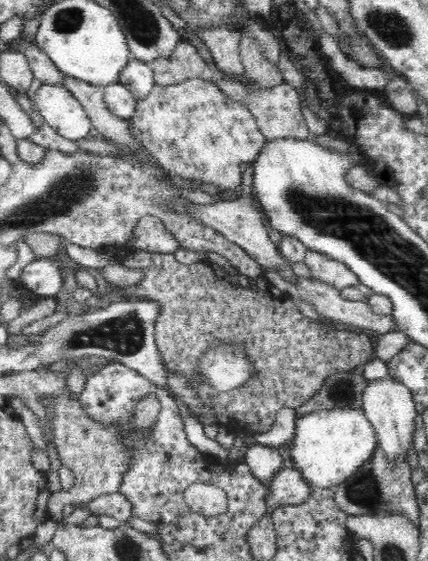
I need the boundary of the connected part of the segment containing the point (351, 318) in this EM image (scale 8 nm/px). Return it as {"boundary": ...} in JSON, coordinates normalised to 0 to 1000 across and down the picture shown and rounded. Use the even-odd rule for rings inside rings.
{"boundary":[[[612,478],[612,490],[652,519],[664,520],[689,535],[701,533],[703,537],[713,537],[713,540],[731,544],[757,576],[773,576],[785,583],[806,583],[808,586],[869,586],[881,595],[930,590],[928,576],[921,576],[921,569],[911,561],[890,561],[871,554],[869,547],[848,537],[815,537],[797,529],[794,517],[738,496],[694,492],[692,503],[680,503],[671,496],[657,496],[652,485],[619,481],[619,478]]]}

